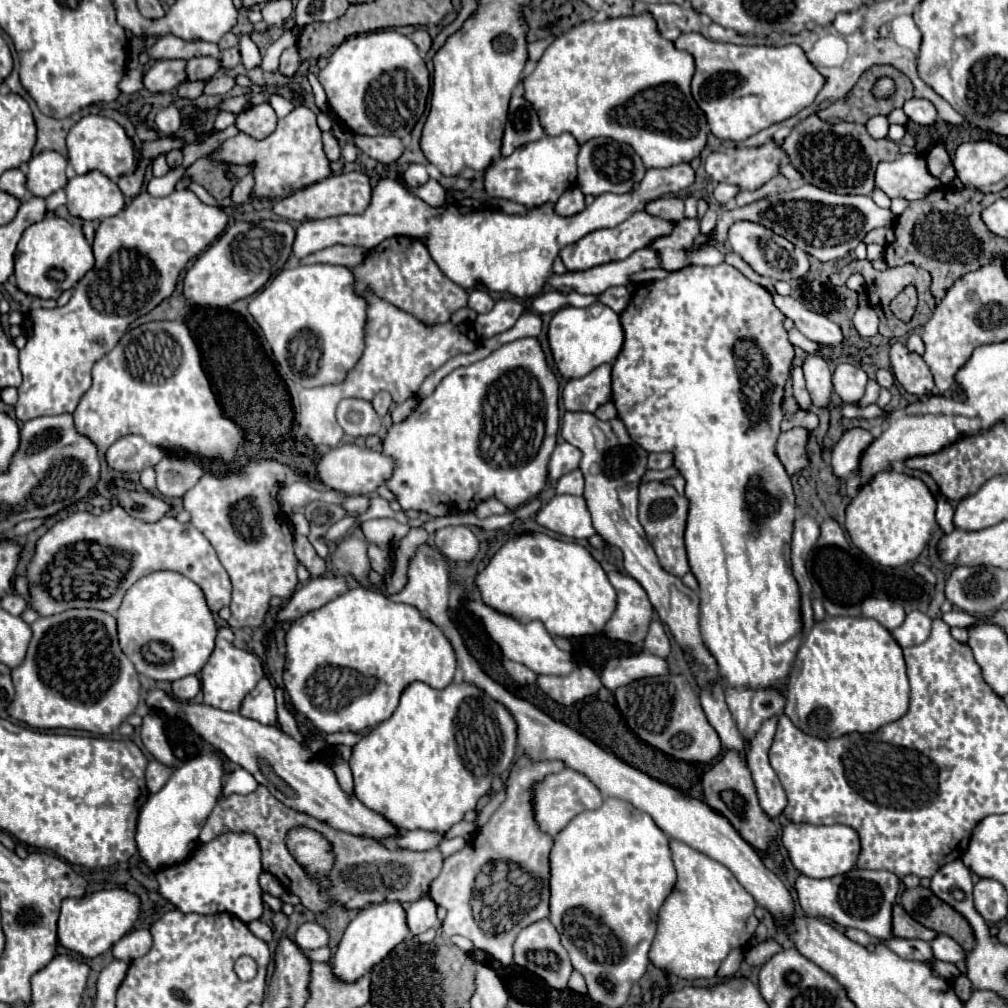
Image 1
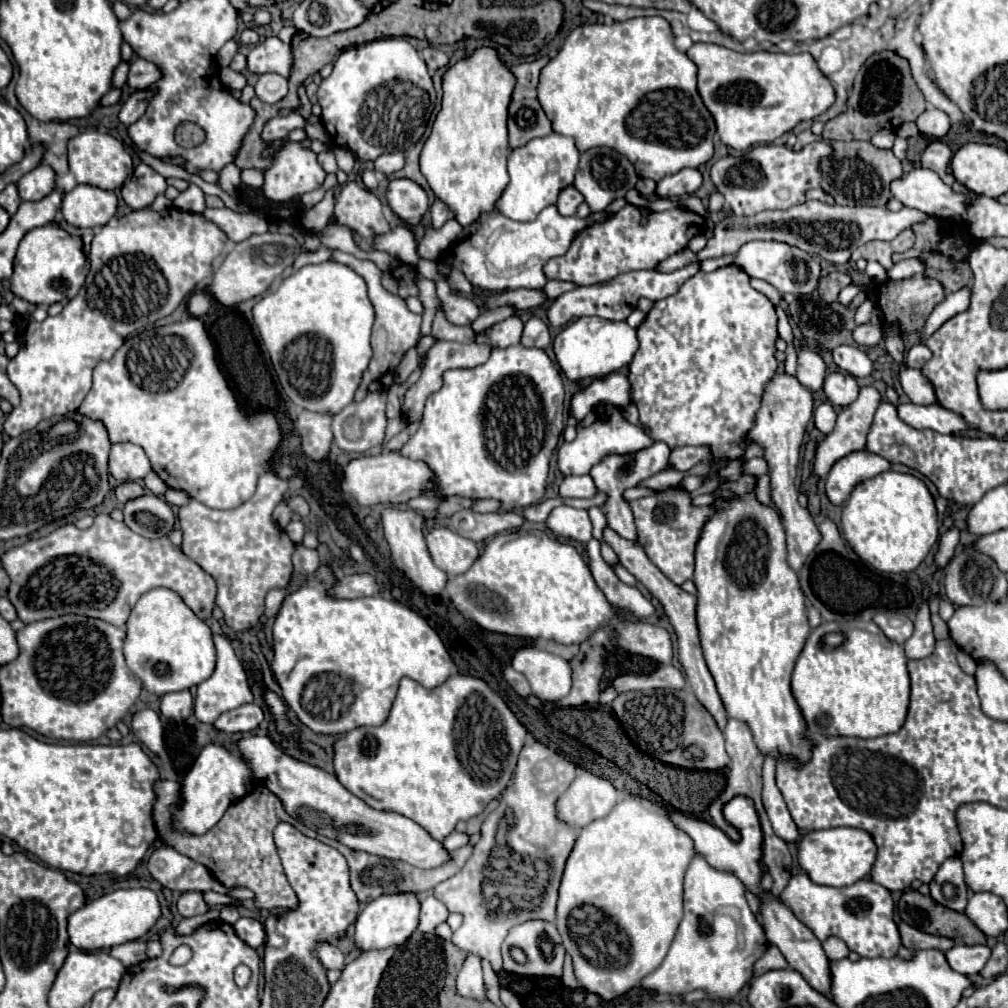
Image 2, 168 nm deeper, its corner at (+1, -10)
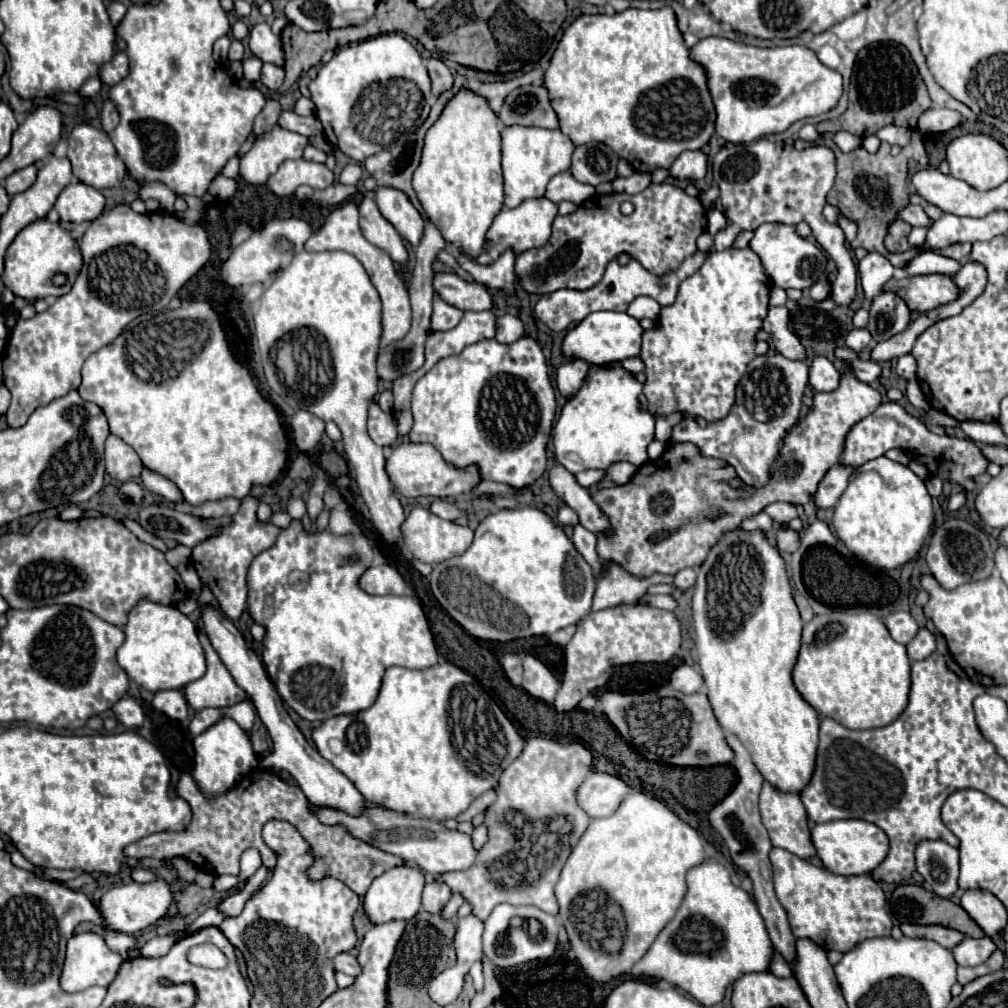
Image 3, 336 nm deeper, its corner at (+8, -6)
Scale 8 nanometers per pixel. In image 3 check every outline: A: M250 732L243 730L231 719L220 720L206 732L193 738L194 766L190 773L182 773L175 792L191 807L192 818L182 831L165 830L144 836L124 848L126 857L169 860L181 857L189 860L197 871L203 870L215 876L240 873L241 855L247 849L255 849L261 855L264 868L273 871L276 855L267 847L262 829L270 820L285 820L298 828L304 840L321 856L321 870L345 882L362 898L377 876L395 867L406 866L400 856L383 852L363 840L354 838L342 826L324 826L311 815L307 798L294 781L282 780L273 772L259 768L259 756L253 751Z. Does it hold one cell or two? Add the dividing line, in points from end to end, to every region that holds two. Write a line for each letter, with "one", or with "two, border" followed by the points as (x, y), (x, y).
A: two, border (258, 768), (244, 775), (230, 790), (215, 797), (207, 797), (197, 787), (190, 773)

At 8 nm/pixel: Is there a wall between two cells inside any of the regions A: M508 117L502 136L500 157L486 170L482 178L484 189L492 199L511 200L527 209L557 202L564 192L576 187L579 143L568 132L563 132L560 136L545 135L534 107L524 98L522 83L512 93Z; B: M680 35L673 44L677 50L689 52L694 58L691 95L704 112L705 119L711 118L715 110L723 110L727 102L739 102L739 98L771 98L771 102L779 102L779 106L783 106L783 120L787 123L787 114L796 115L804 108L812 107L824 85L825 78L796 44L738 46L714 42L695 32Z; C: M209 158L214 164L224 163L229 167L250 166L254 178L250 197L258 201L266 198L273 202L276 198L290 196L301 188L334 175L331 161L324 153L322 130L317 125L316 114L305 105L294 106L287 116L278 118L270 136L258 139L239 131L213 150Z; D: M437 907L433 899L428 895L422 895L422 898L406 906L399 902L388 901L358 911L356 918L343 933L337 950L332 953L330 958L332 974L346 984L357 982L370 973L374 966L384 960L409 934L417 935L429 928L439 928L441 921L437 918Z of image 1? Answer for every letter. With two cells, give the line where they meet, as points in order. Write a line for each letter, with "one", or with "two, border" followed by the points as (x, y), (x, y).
A: two, border (546, 135), (535, 141), (528, 141), (508, 155), (500, 157)
B: one
C: one
D: two, border (405, 906), (405, 920), (410, 933)

